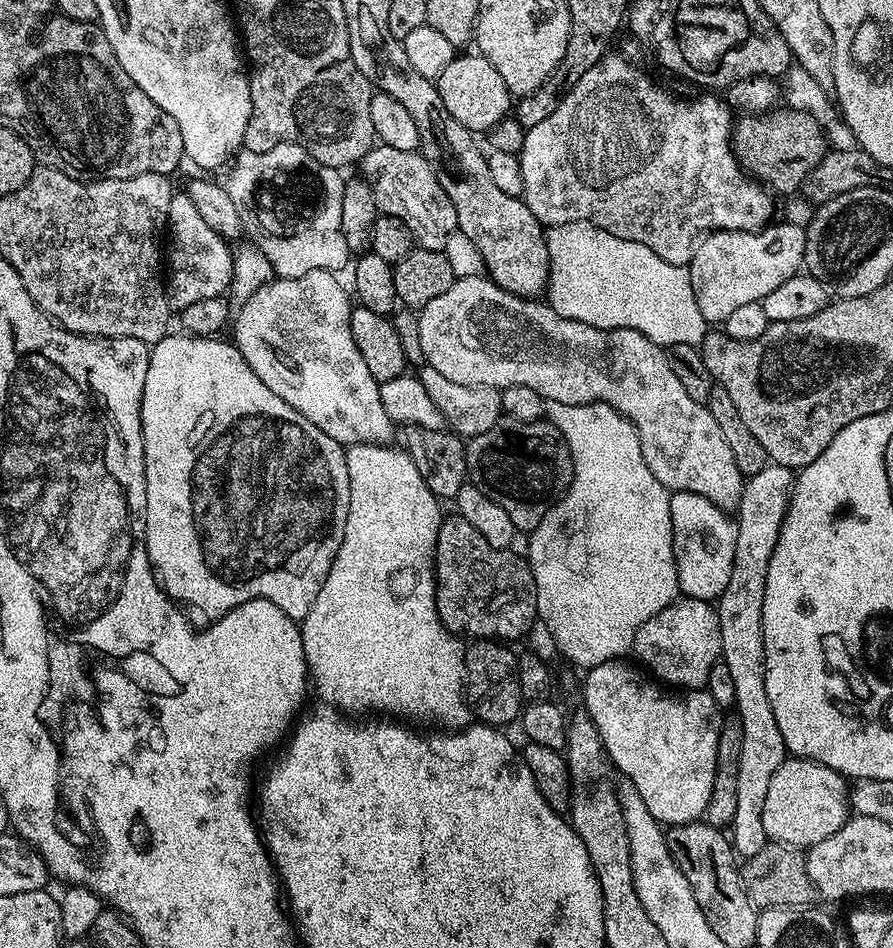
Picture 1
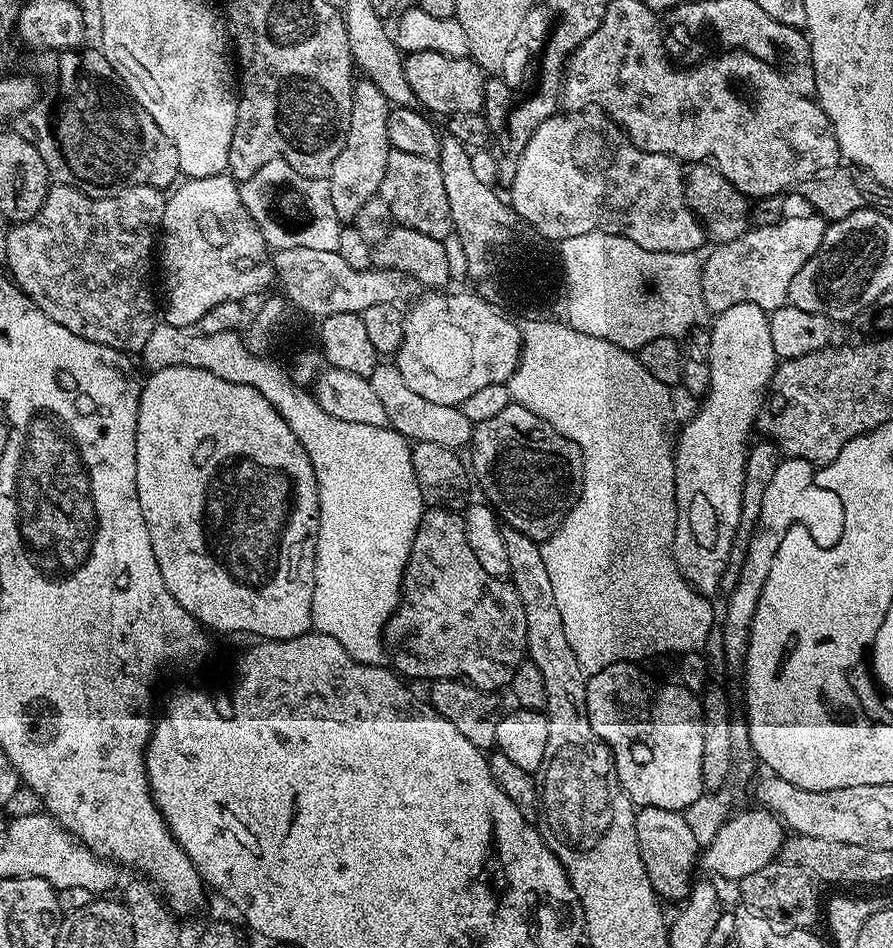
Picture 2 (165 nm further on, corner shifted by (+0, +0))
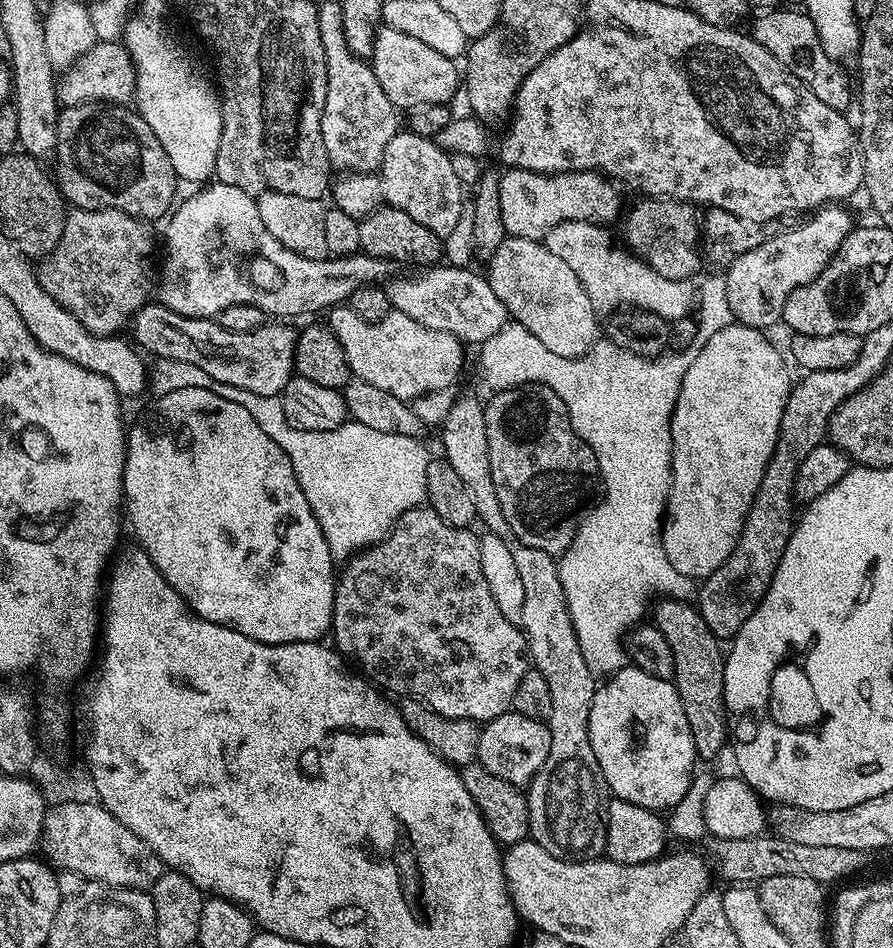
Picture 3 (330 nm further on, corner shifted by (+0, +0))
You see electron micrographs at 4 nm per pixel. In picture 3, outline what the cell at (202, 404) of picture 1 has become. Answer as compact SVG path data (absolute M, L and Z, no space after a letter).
M205 388L174 390L174 394L161 396L155 403L156 409L146 413L126 432L123 503L126 505L127 523L128 520L132 523L132 532L136 535L135 543L144 549L154 566L158 566L162 578L174 586L176 593L188 603L193 613L203 620L238 630L238 634L246 634L263 644L293 644L327 637L332 626L338 572L335 567L332 569L334 557L330 554L330 546L326 546L326 538L310 510L310 502L306 502L306 494L302 494L298 486L298 478L284 448L278 446L270 434L262 434L258 422L254 422L250 413L238 406L238 402L230 402L230 398L222 398Z

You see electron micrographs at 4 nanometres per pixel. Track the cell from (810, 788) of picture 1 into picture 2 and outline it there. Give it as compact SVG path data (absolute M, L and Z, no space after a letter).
M754 806L750 812L738 812L729 816L714 836L714 840L710 841L702 852L702 868L705 873L721 875L722 878L728 878L733 882L773 863L779 857L780 848L786 839L784 824L775 813L765 807Z

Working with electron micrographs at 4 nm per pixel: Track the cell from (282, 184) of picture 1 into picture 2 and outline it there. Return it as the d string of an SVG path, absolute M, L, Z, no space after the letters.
M276 157L262 166L253 178L241 181L240 197L248 216L258 226L265 244L278 249L312 249L336 252L342 222L331 205L326 178L310 179Z

